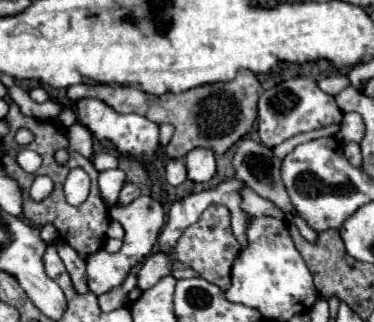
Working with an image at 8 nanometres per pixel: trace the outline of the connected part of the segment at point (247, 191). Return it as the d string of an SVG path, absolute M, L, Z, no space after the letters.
M243 188L241 190L241 196L243 196L243 210L249 212L251 216L273 216L273 218L279 218L279 220L285 220L285 214L271 202L271 200L265 200L261 198L259 194L255 194L251 188Z

